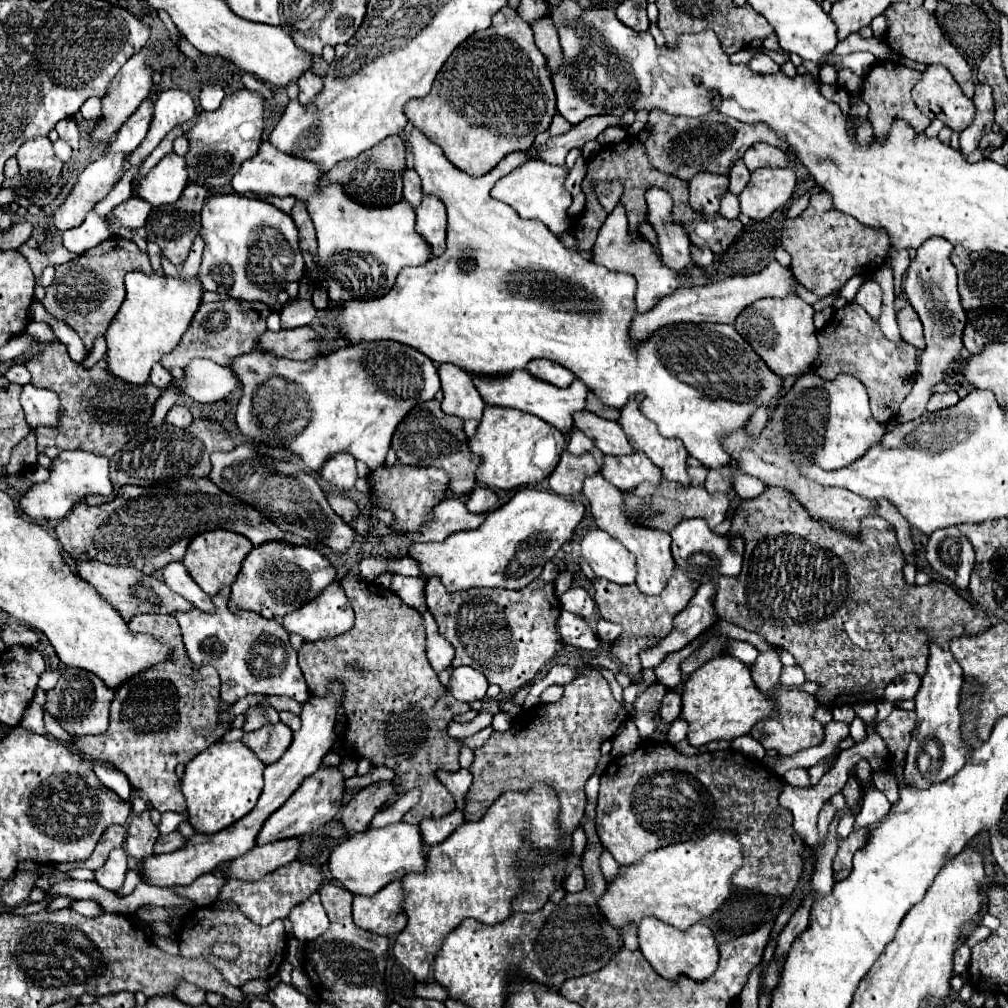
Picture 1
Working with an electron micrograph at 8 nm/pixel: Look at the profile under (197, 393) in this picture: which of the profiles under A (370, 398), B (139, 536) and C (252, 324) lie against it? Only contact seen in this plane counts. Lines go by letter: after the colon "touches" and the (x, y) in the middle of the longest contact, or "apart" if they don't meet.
A: touches (234, 375)
B: apart
C: touches (206, 359)

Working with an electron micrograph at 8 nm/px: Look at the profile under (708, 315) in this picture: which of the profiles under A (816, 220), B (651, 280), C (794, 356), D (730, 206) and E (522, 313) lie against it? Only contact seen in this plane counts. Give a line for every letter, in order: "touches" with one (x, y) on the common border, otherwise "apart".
A: touches (794, 274)
B: touches (658, 302)
C: touches (761, 299)
D: apart
E: touches (670, 324)

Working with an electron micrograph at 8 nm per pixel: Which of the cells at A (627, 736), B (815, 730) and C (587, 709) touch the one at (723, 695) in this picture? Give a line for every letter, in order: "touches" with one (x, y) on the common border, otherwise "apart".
A: apart
B: touches (768, 716)
C: apart

